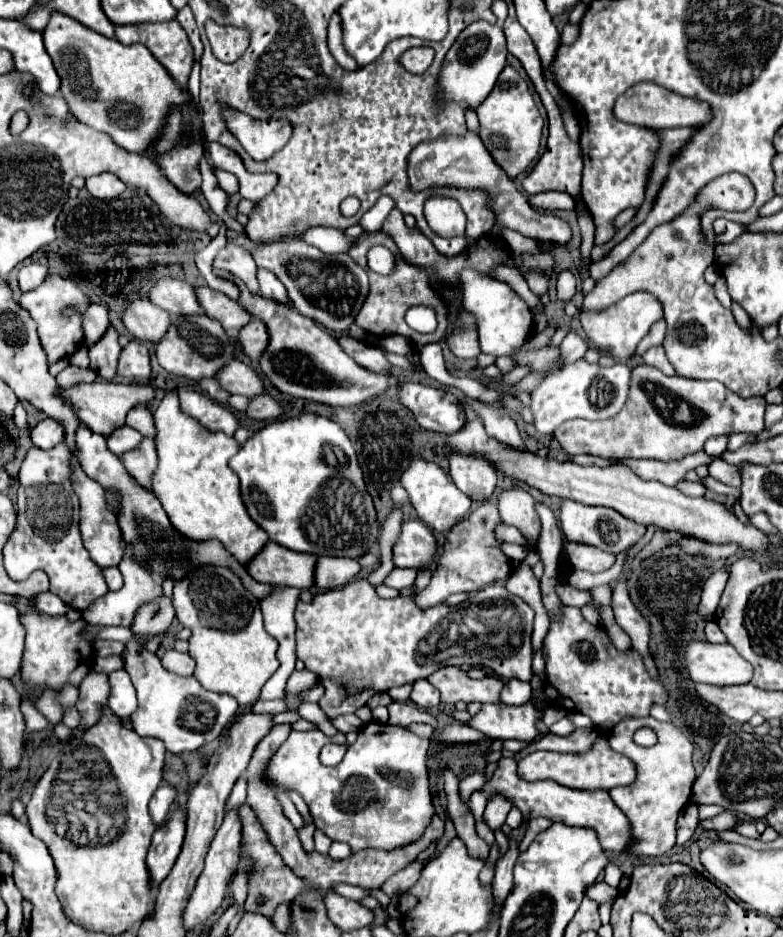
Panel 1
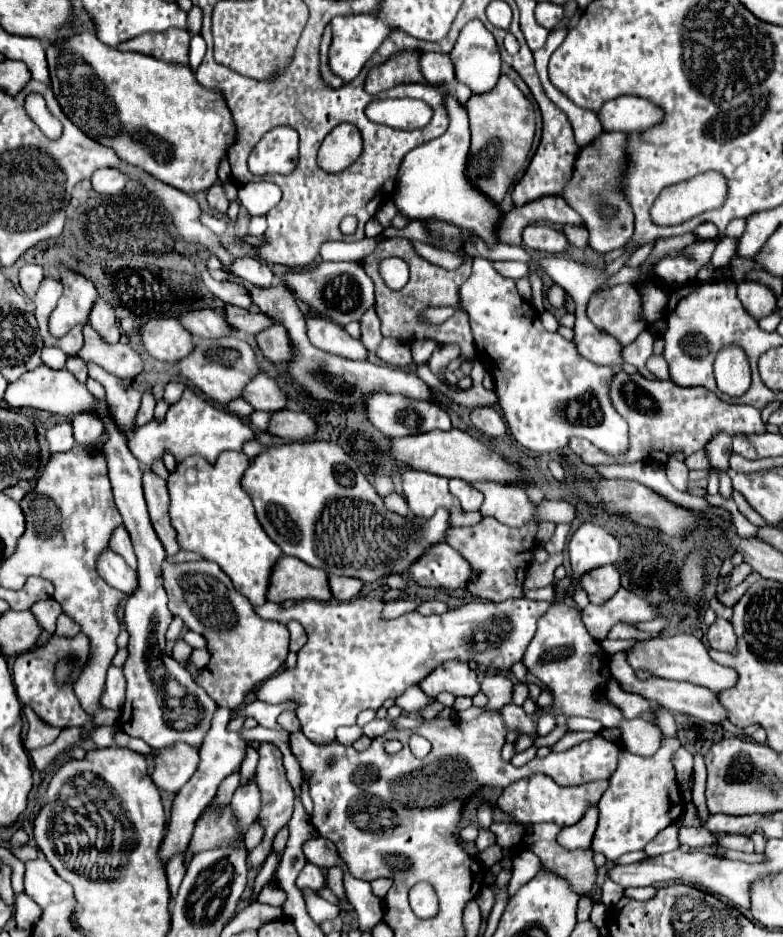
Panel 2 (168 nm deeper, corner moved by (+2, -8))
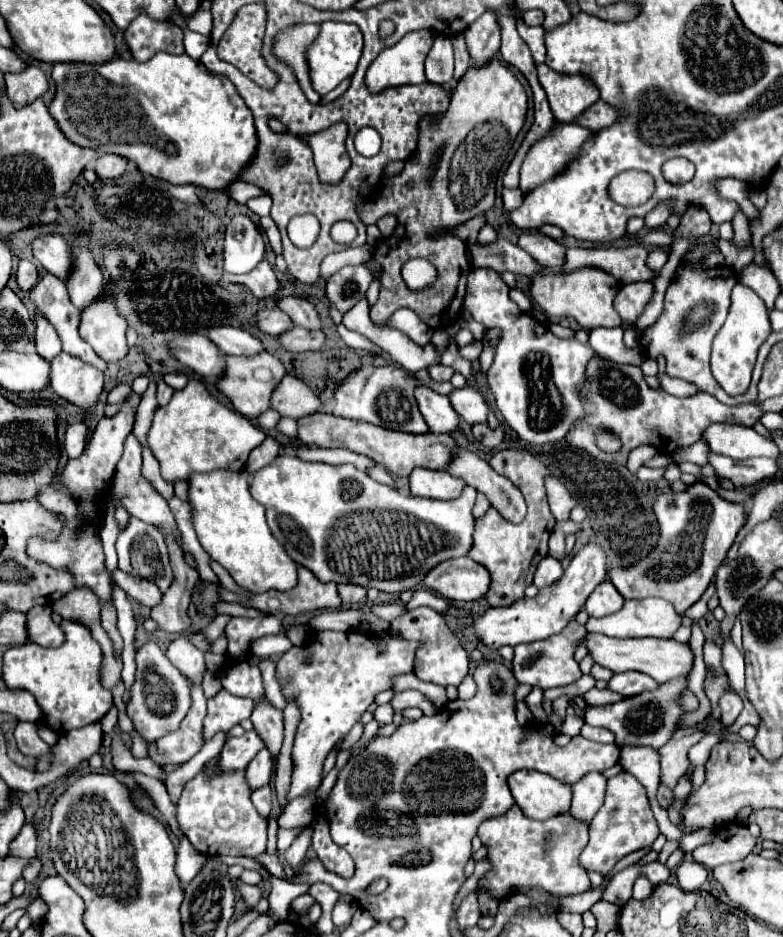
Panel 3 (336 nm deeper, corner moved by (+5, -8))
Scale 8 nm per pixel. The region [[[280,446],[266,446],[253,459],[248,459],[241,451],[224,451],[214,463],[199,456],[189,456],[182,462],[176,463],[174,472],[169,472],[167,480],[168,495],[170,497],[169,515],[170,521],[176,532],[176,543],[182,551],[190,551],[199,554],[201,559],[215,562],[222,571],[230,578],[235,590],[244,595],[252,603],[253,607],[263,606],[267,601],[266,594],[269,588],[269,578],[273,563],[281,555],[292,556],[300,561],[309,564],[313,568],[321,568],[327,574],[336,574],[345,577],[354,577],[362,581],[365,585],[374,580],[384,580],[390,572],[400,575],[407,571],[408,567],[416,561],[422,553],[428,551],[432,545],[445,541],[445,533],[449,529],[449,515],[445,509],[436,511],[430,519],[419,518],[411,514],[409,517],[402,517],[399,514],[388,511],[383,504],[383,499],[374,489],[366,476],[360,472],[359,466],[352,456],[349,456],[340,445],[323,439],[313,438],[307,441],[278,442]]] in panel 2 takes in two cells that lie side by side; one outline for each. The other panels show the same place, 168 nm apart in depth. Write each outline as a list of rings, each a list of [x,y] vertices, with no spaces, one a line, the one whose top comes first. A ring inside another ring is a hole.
[[[317,438],[307,441],[280,441],[278,443],[280,443],[280,446],[272,446],[272,448],[266,446],[260,454],[251,459],[248,469],[244,471],[241,485],[243,490],[246,491],[246,494],[248,494],[249,499],[252,500],[258,522],[262,525],[266,535],[282,549],[283,555],[298,558],[313,568],[321,568],[327,574],[331,573],[339,576],[354,577],[362,581],[365,585],[368,585],[368,582],[374,582],[374,580],[380,580],[378,583],[382,582],[384,577],[390,574],[390,572],[395,572],[400,575],[400,573],[407,571],[408,567],[422,553],[428,551],[430,546],[445,541],[445,533],[447,533],[447,529],[450,527],[449,515],[445,509],[439,509],[430,519],[419,518],[413,516],[413,514],[409,517],[402,517],[399,514],[388,511],[383,504],[383,499],[374,489],[373,483],[370,483],[366,476],[360,472],[359,466],[357,466],[354,458],[349,456],[340,445]]]
[[[224,451],[214,463],[199,456],[189,456],[176,463],[174,472],[169,472],[167,480],[170,497],[170,521],[176,532],[176,543],[182,551],[199,554],[201,559],[215,562],[230,578],[235,590],[244,595],[253,607],[263,606],[267,601],[269,578],[273,563],[283,555],[282,549],[266,535],[262,525],[257,520],[256,511],[241,481],[244,471],[248,469],[251,459],[241,451]]]

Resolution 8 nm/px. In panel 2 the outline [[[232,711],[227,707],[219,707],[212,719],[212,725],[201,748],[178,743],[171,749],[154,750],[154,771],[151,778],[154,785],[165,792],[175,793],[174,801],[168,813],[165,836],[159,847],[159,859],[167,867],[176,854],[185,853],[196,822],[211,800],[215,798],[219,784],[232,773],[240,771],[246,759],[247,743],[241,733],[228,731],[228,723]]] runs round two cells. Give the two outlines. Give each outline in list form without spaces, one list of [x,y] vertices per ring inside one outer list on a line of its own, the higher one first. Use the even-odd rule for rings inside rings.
[[[219,707],[212,719],[212,725],[204,743],[199,749],[199,761],[188,782],[176,792],[171,809],[168,813],[165,836],[159,847],[159,859],[167,867],[168,863],[176,854],[185,853],[196,822],[211,800],[215,798],[219,784],[232,773],[240,771],[242,762],[246,759],[247,743],[241,737],[241,733],[228,731],[228,723],[232,718],[232,711],[227,707]]]
[[[178,743],[171,749],[154,750],[154,785],[165,792],[176,793],[192,777],[199,761],[199,748]]]

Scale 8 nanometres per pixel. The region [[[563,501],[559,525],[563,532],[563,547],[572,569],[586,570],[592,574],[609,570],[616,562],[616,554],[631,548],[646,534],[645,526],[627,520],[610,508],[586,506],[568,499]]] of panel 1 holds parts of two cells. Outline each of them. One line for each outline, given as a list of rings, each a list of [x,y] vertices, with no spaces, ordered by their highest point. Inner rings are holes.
[[[568,499],[563,501],[559,515],[559,525],[565,541],[577,545],[594,546],[616,555],[622,550],[631,548],[646,534],[645,526],[627,520],[622,514],[610,508],[586,506]]]
[[[564,540],[563,547],[566,549],[567,560],[572,569],[597,574],[609,570],[616,562],[616,555],[594,546],[577,545]]]

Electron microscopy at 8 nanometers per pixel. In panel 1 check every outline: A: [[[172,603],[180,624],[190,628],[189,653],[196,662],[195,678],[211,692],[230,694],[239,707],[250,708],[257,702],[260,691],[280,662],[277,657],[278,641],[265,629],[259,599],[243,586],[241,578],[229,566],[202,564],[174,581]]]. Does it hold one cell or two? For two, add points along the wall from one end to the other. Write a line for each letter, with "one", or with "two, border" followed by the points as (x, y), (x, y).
A: one

